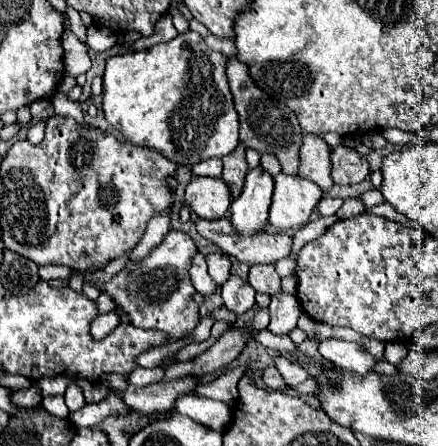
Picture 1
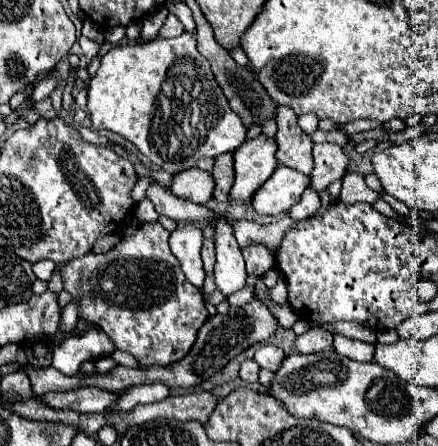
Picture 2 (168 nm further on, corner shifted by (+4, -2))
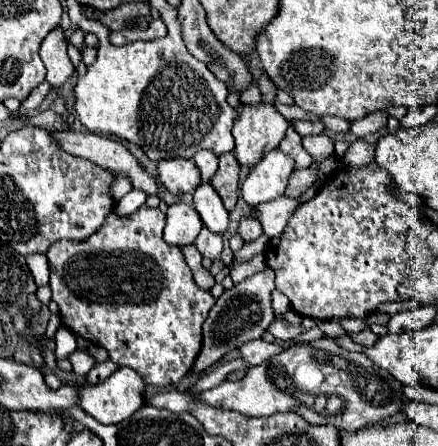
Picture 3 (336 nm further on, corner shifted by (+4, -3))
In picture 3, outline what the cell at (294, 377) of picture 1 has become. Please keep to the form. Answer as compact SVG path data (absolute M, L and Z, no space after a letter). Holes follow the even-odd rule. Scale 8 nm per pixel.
M255 339L249 341L245 345L239 347L243 359L247 359L251 365L261 365L265 361L269 361L271 357L275 357L283 347L281 345L273 345L273 343L265 343L263 339Z

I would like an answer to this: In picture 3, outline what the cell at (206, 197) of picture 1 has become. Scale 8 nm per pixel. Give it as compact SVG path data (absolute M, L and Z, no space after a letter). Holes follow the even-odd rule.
M171 159L157 163L157 177L161 185L173 193L193 193L201 185L201 173L191 159Z

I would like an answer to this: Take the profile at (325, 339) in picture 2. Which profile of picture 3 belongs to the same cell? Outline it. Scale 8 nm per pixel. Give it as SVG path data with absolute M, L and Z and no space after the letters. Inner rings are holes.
M273 321L273 323L269 325L269 333L271 333L275 339L297 343L297 341L301 339L301 335L305 333L305 329L303 329L303 327L299 327L299 325L283 323L283 321Z

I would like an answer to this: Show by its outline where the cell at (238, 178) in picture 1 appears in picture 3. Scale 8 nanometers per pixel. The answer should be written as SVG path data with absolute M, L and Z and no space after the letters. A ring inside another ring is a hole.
M225 153L219 157L219 169L211 177L211 185L217 191L217 195L223 199L223 205L227 211L231 211L237 203L239 195L239 163L235 161L233 153Z

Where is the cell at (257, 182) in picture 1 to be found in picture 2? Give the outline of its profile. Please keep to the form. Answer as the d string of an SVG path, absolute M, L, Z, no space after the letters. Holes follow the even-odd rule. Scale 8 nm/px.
M259 134L257 138L245 140L233 154L235 158L235 184L231 188L233 200L249 202L257 188L277 168L277 140Z

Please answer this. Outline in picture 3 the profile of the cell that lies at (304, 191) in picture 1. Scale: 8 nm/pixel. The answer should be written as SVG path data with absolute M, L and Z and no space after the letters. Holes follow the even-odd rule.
M273 149L271 153L267 153L267 157L263 157L259 165L255 165L255 169L249 169L249 175L241 185L241 197L251 207L279 199L285 195L293 171L295 163L291 161L291 157L287 157L279 149Z

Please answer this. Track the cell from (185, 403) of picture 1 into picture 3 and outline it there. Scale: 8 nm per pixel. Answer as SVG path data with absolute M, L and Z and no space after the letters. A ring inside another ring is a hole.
M121 367L101 385L79 385L79 405L99 423L115 425L143 407L145 389L147 383L133 369Z

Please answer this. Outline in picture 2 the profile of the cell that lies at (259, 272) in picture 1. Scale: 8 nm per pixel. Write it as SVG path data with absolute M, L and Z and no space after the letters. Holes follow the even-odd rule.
M251 244L251 248L243 248L241 254L245 258L245 266L247 266L249 274L261 276L265 270L275 266L275 258L273 258L271 250L263 248L261 244Z

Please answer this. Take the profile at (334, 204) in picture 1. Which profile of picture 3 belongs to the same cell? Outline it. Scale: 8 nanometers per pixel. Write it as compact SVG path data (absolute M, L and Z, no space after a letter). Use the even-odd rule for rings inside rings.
M281 197L281 199L269 201L267 205L255 207L253 217L259 219L267 239L273 239L273 237L279 237L279 233L283 233L283 229L289 223L289 217L301 207L301 203L303 201L299 197Z

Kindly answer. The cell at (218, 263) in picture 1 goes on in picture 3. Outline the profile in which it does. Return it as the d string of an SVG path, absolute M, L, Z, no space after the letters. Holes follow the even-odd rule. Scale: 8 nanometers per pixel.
M203 227L203 231L201 231L199 237L195 239L195 247L199 249L201 257L215 261L215 259L219 259L219 255L221 255L223 239L221 239L221 237L215 237L215 233L211 233L207 227Z

